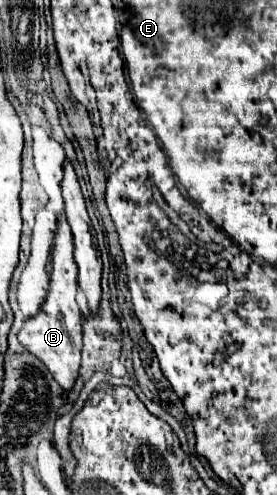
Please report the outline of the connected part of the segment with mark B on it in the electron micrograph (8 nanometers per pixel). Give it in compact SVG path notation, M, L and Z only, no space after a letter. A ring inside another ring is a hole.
M61 213L51 249L49 291L39 313L23 323L19 331L19 341L23 347L27 347L35 357L39 357L47 365L47 369L53 373L55 381L63 389L73 387L81 361L81 309L75 301L75 293L77 293L75 283L77 283L77 265L73 261L73 233L69 223L65 221L65 215Z

